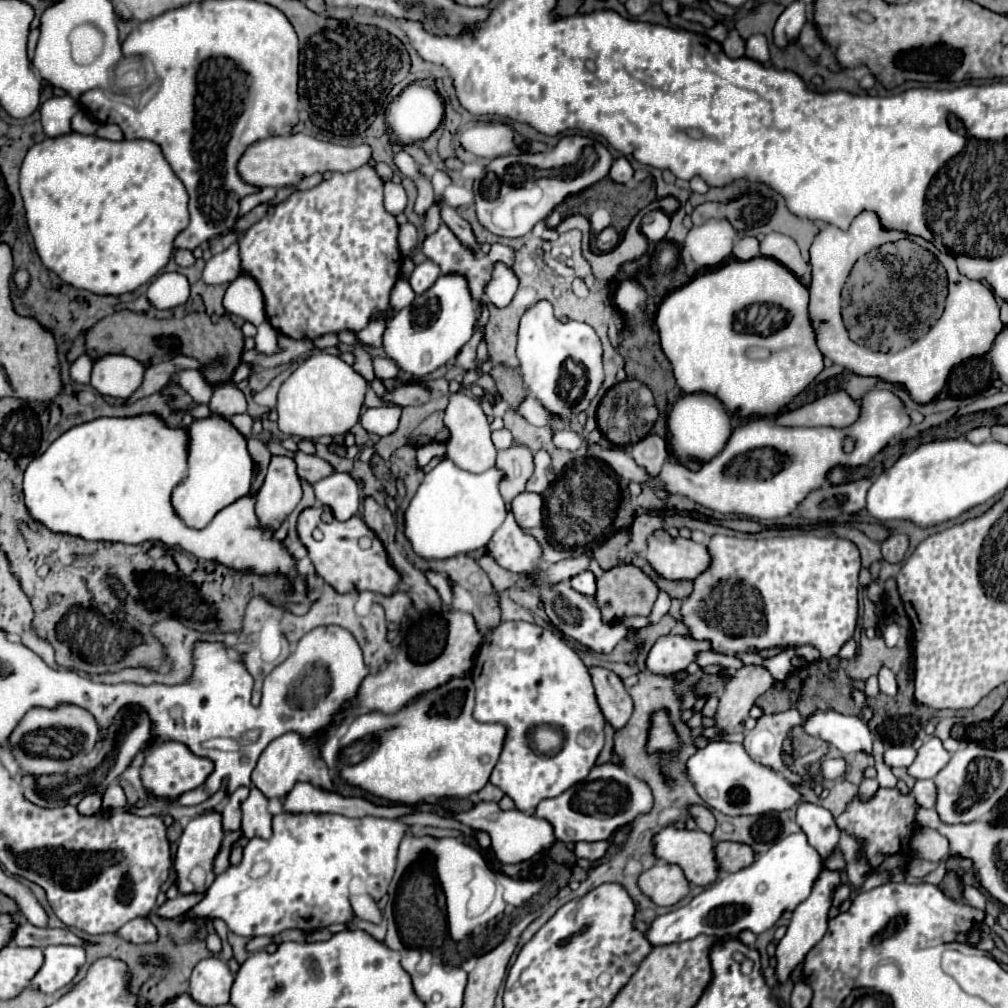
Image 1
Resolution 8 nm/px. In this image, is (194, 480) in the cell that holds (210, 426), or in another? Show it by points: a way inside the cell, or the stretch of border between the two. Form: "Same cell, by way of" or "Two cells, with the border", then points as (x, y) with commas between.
Same cell, by way of (205, 453)

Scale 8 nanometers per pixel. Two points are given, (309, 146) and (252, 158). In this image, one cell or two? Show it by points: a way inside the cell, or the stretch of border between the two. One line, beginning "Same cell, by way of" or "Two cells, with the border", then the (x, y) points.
Same cell, by way of (281, 159)

